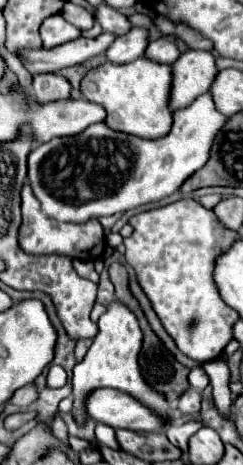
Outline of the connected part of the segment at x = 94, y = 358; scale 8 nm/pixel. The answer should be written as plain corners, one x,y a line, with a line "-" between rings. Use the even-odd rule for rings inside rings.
113,302
107,308
107,312
99,318
97,324
99,324
99,334
95,336
95,340
93,340
89,352
85,354
85,358
81,360
81,364
77,364
73,368
72,394
74,401
71,413
75,416
75,420
79,424
83,424
87,420
85,400
93,390
109,387
117,388
117,390
127,392
127,394
133,394
135,400
139,400
141,404
151,408
161,418
167,418
167,422
171,424
173,416
171,416
171,406
169,406
167,398
159,390
153,390
145,382
145,378
141,376
139,350
141,350
143,334
141,334
141,328
139,328
139,322
137,322
135,314
127,306
123,306
119,302

